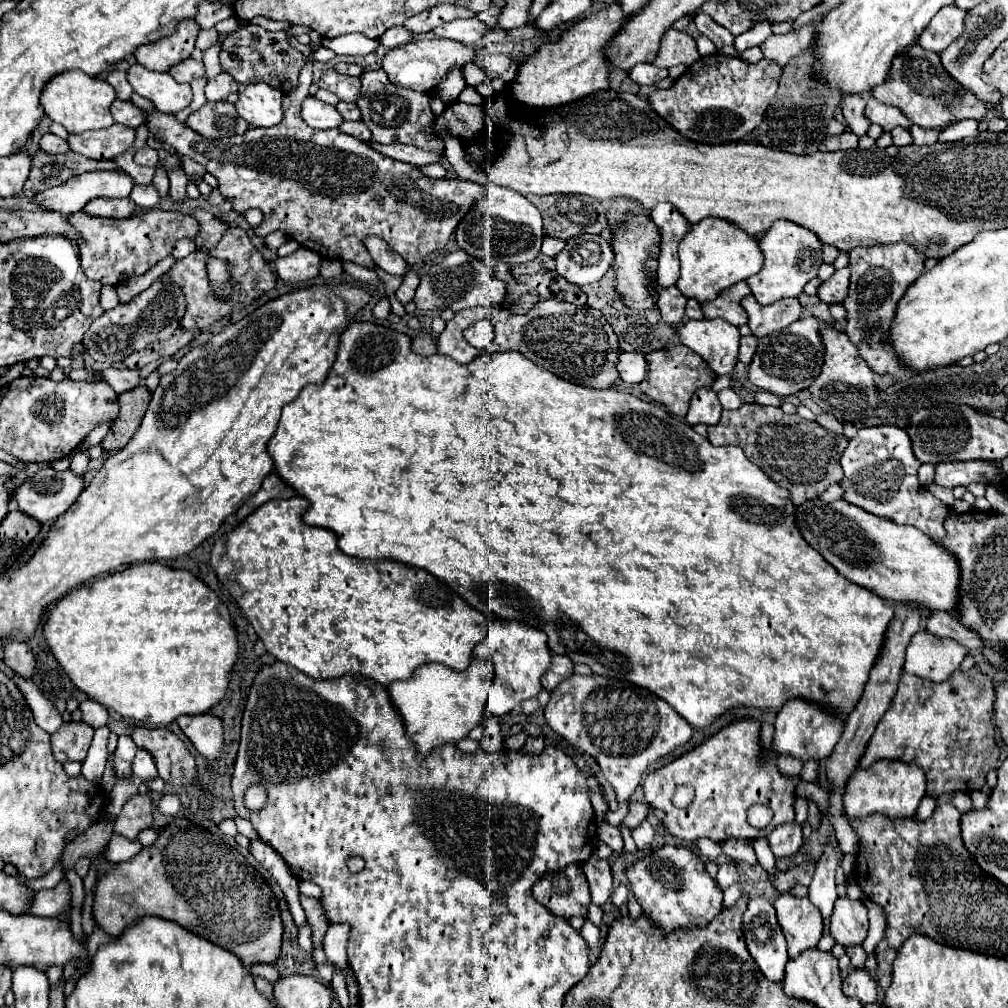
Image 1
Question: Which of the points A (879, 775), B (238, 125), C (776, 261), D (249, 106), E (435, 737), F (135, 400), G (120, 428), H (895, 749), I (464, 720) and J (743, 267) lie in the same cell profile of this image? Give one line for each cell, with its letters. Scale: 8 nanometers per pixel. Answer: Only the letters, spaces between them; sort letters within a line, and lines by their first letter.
A
B
C
D
E I
F G
H
J

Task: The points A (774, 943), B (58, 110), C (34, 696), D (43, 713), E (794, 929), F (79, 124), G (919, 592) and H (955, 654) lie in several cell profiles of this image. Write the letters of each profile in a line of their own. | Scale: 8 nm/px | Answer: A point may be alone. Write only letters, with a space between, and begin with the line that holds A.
A
B F
C D
E
G
H

